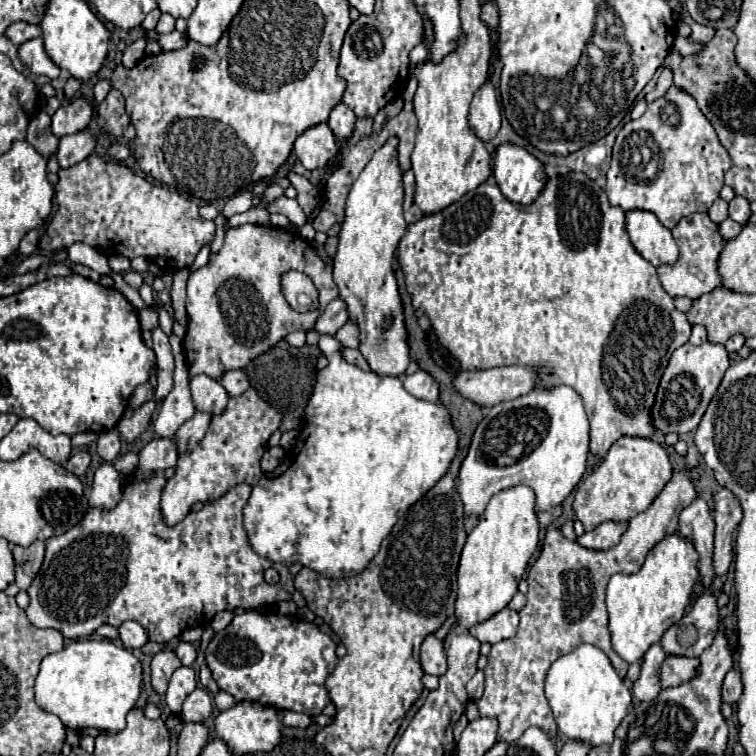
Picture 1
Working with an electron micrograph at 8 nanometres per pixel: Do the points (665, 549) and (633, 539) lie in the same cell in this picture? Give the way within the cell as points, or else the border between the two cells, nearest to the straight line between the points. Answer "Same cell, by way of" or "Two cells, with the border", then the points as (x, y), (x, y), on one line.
Two cells, with the border (609, 615), (605, 603), (605, 593), (610, 578), (614, 574), (635, 574), (638, 572), (645, 562), (646, 554), (668, 534), (677, 533)

